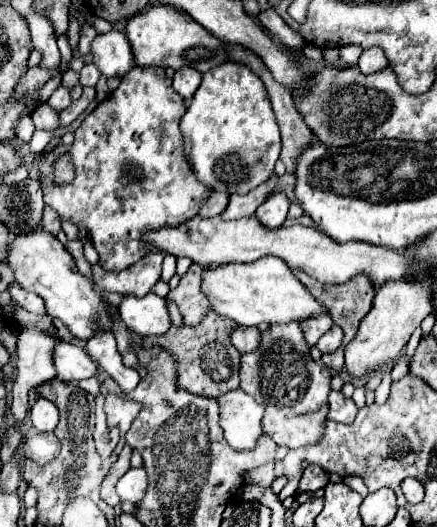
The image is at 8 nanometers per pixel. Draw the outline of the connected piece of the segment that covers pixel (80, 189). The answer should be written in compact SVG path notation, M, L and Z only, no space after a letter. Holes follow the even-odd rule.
M132 67L132 69L122 77L120 87L118 87L116 91L112 91L108 99L104 99L102 103L98 103L98 107L96 107L96 109L82 121L82 125L76 129L76 145L70 145L70 147L60 145L60 147L56 147L56 149L53 149L51 152L41 155L38 168L41 188L44 189L44 203L50 205L52 209L56 209L62 221L72 221L72 223L76 223L76 225L78 225L78 223L84 223L84 225L90 229L90 233L92 233L92 245L94 245L94 249L96 249L98 255L100 255L100 261L98 261L98 263L100 263L104 269L108 269L108 271L122 271L122 269L126 269L128 265L136 263L136 259L144 257L146 245L144 245L144 241L142 241L142 233L152 231L152 229L160 229L160 227L166 227L166 225L168 225L168 227L178 227L178 225L190 221L194 215L198 215L198 211L200 211L200 207L204 205L204 201L212 195L212 189L208 189L204 183L200 183L200 181L196 179L196 175L194 175L194 171L192 171L192 167L190 167L190 163L188 163L188 159L186 159L186 155L184 155L184 139L182 139L182 133L180 133L180 127L178 127L184 113L186 113L184 99L174 91L172 79L166 77L166 73L164 73L162 67L148 67L148 69ZM67 151L70 153L70 157L72 157L76 175L74 175L74 181L72 181L72 183L68 183L68 185L58 185L58 183L54 182L53 164L57 157L60 157Z

